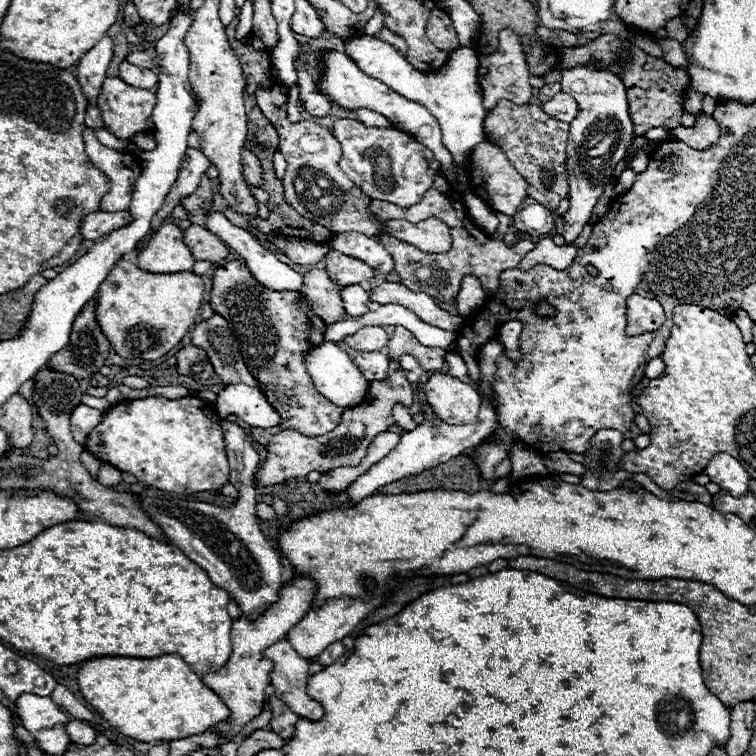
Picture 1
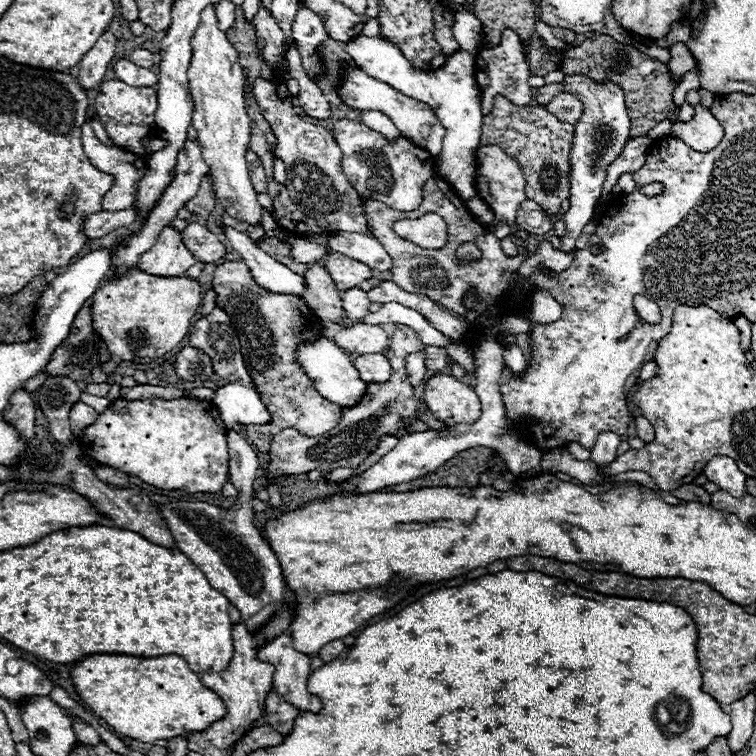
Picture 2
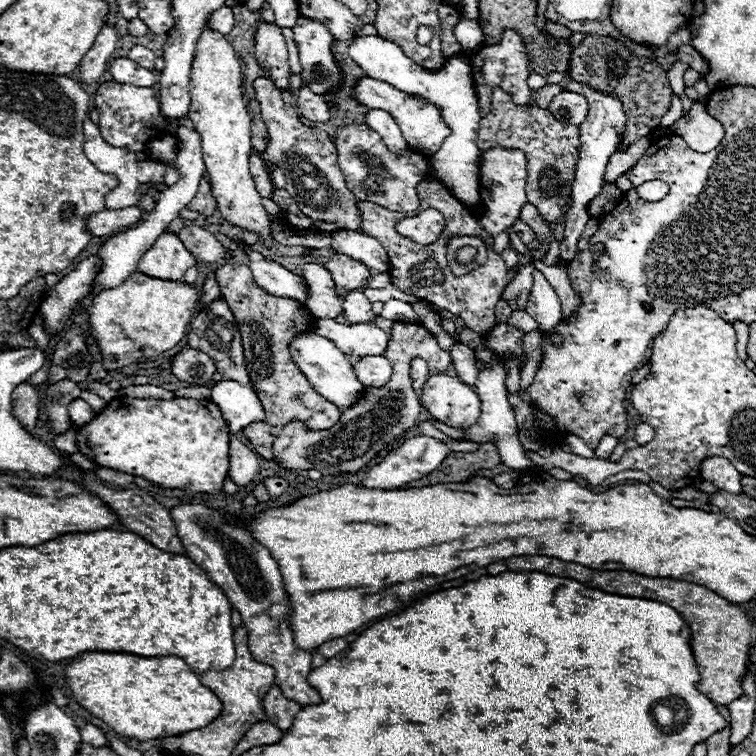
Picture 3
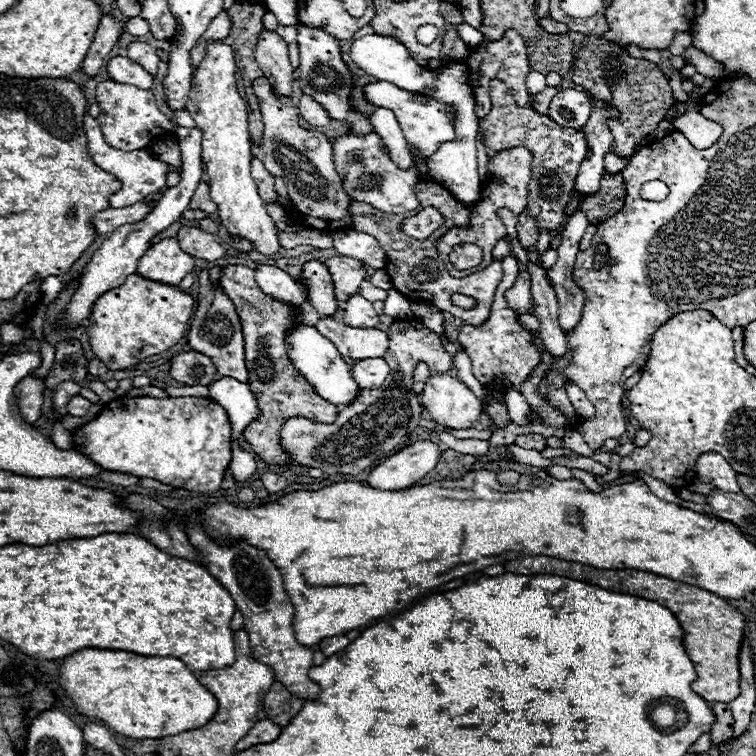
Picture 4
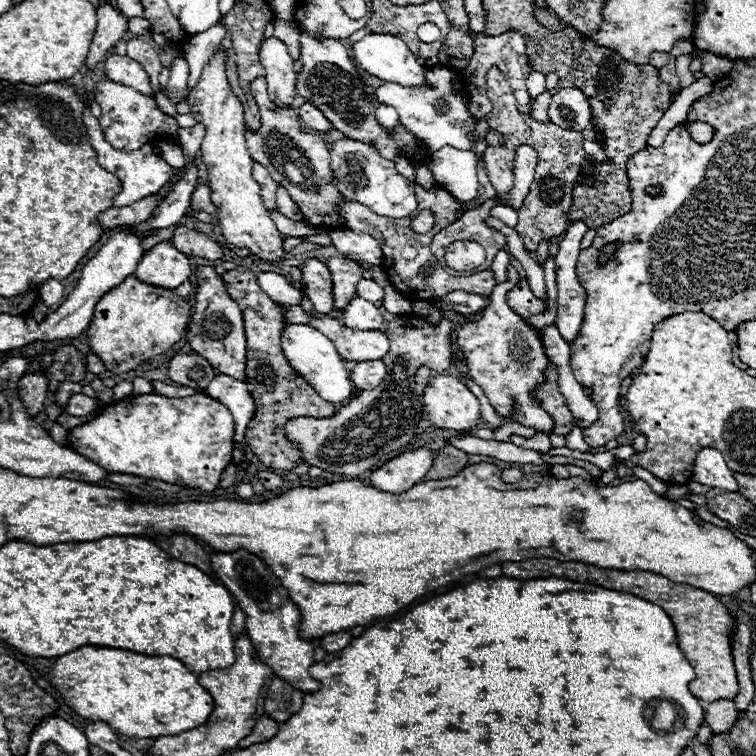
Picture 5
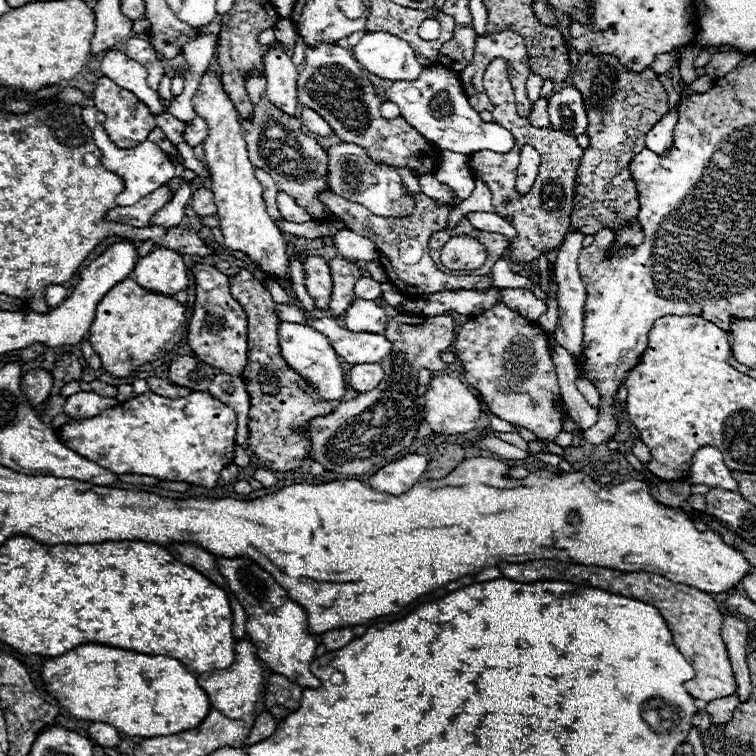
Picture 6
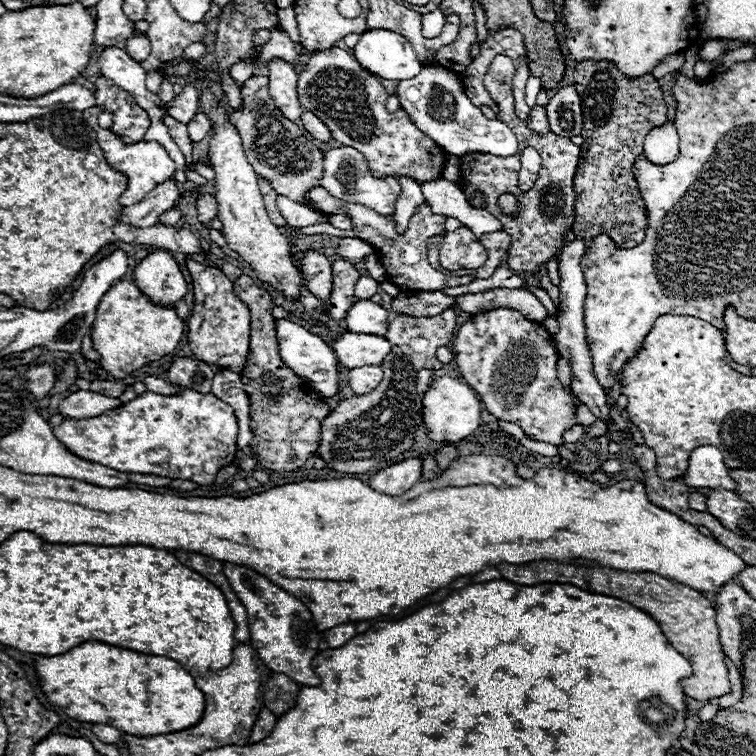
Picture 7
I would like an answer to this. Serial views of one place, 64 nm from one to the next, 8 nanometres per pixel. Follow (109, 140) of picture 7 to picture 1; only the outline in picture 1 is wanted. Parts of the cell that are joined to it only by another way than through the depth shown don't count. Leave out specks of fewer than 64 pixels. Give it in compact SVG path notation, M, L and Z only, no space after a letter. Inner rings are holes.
M84 128L82 136L90 162L110 178L110 192L102 198L100 210L104 212L128 210L134 182L142 174L140 160L134 158L132 154L122 154L118 150L102 146L90 128Z

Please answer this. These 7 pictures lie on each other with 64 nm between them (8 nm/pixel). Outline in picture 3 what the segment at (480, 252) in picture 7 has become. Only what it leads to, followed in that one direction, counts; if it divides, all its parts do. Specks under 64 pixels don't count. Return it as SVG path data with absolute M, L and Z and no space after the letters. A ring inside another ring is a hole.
M464 246L464 248L460 248L460 250L456 252L456 262L458 262L458 264L470 264L470 262L474 262L476 254L476 248Z

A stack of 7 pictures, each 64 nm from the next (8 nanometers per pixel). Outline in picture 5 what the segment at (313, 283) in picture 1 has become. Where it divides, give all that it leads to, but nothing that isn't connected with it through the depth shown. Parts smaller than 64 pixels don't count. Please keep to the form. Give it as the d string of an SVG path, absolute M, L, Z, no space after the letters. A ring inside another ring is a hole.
M308 258L302 264L302 282L304 282L304 294L312 300L314 310L320 314L332 312L332 278L330 270L324 262L316 258Z

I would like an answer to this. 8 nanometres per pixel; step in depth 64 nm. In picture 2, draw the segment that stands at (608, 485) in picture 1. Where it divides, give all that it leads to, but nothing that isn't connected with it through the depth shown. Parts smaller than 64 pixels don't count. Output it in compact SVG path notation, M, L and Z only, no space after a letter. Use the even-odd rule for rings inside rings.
M602 432L592 448L592 460L596 464L610 464L616 460L616 448L620 444L620 436L618 434L612 434L612 432Z

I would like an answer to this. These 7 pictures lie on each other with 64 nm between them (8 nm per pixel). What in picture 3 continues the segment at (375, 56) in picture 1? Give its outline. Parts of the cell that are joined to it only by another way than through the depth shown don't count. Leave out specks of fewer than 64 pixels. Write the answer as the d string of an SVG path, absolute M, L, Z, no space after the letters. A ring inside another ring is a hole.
M356 36L348 46L350 58L370 76L382 82L390 82L398 86L398 90L406 90L410 94L418 94L428 102L434 102L444 116L444 122L450 126L452 134L442 142L440 150L430 156L430 172L438 182L448 186L452 194L462 200L462 204L474 204L480 200L480 164L478 164L478 96L472 82L472 70L468 56L460 54L458 58L448 58L438 70L426 70L418 66L412 58L408 58L402 48L380 36Z

